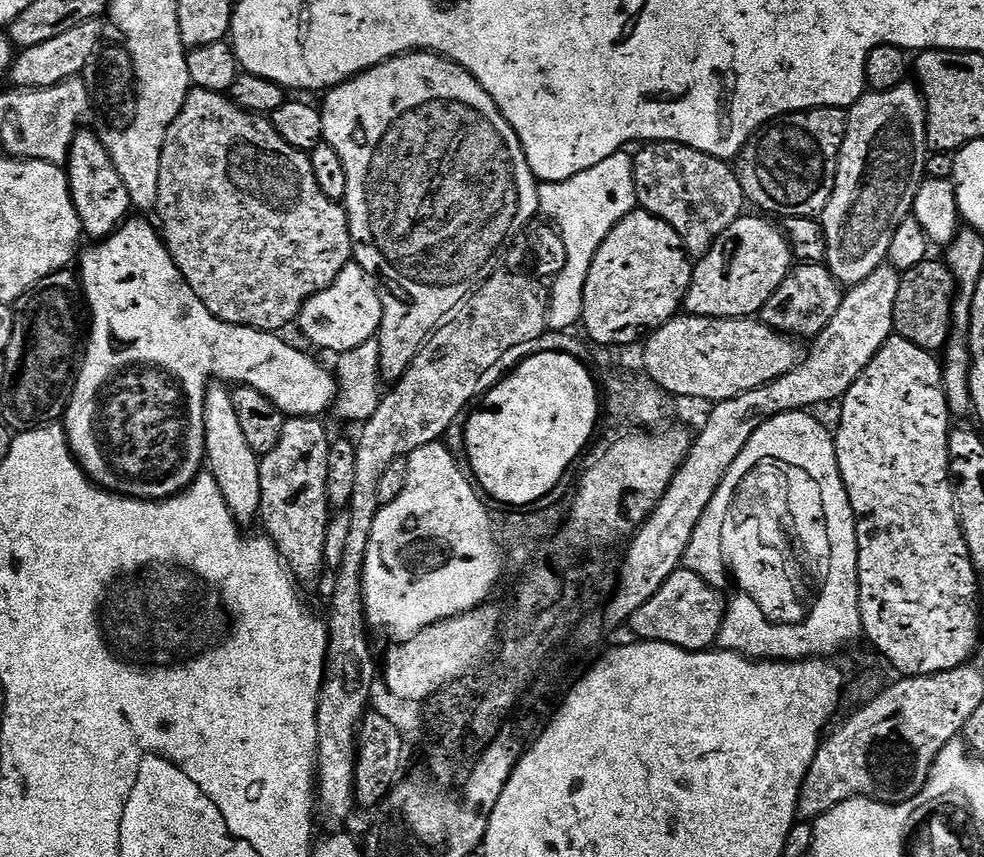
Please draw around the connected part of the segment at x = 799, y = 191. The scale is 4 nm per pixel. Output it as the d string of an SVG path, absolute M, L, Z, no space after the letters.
M843 108L793 112L767 125L755 137L751 147L738 157L738 175L745 201L756 207L753 209L773 217L819 217L832 197L838 158L847 129L848 112Z

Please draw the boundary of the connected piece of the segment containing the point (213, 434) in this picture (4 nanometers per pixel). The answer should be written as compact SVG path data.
M212 386L204 400L204 421L206 422L206 464L210 474L216 479L222 498L229 502L235 500L260 499L260 462L261 457L250 450L250 442L242 434L238 414L234 414L231 391L224 386Z

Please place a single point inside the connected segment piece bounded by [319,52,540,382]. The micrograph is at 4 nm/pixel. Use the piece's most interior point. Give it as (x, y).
(436, 180)

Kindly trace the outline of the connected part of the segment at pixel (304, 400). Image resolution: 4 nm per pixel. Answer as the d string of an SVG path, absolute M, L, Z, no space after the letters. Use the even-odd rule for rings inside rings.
M248 328L248 380L239 387L253 388L266 394L274 406L288 418L320 418L333 407L338 397L335 375L312 356L299 352L283 340L283 335Z

